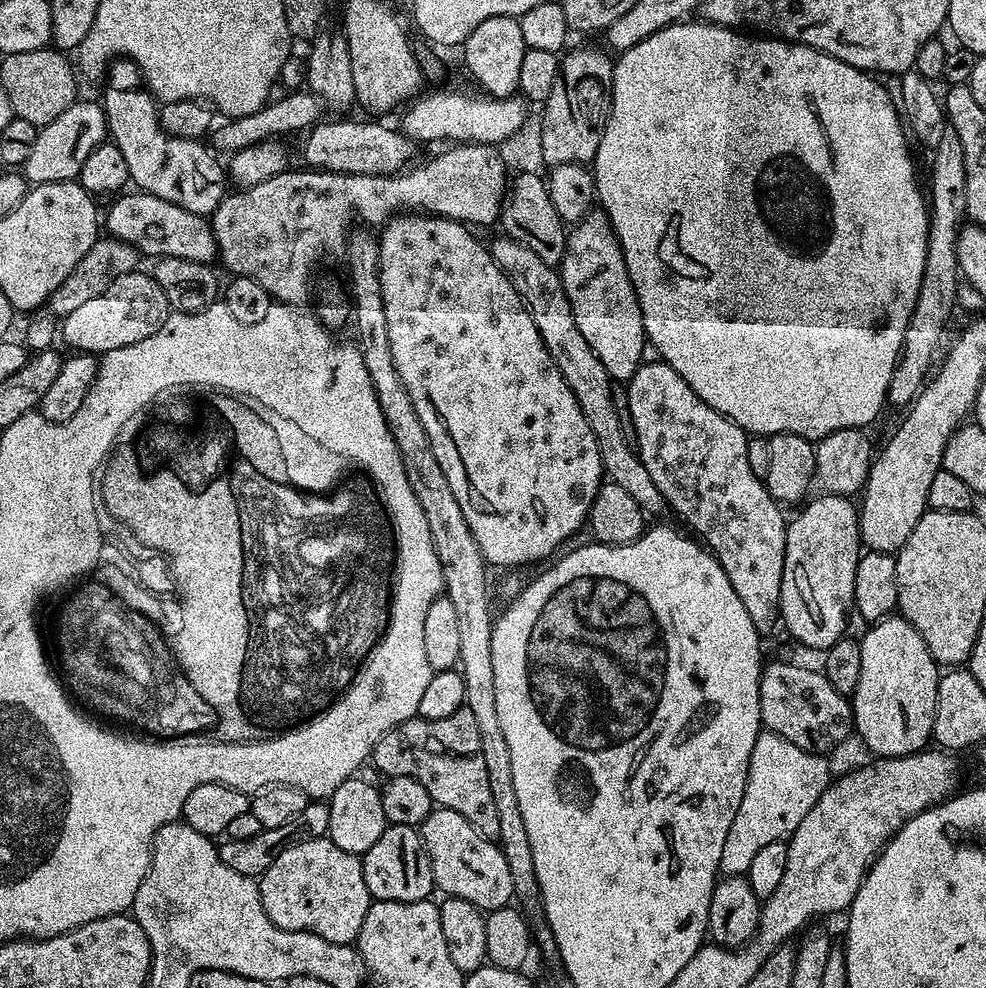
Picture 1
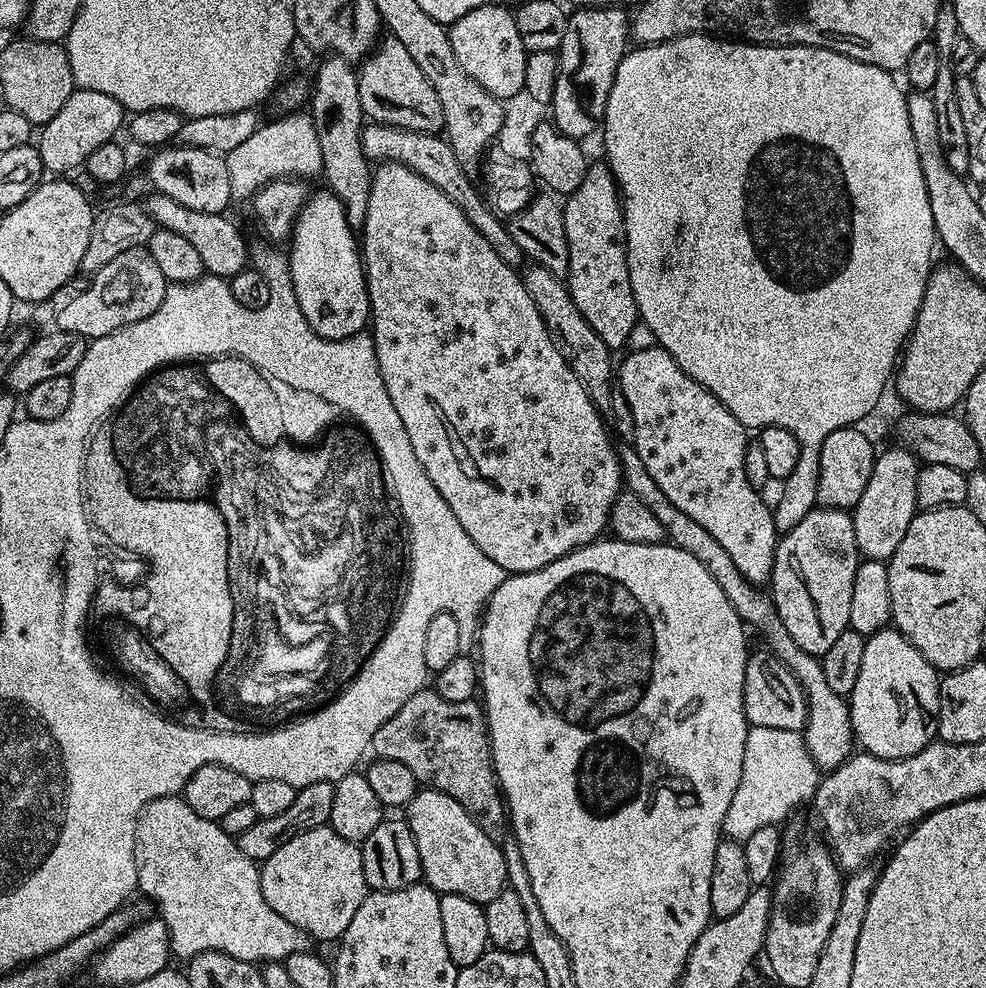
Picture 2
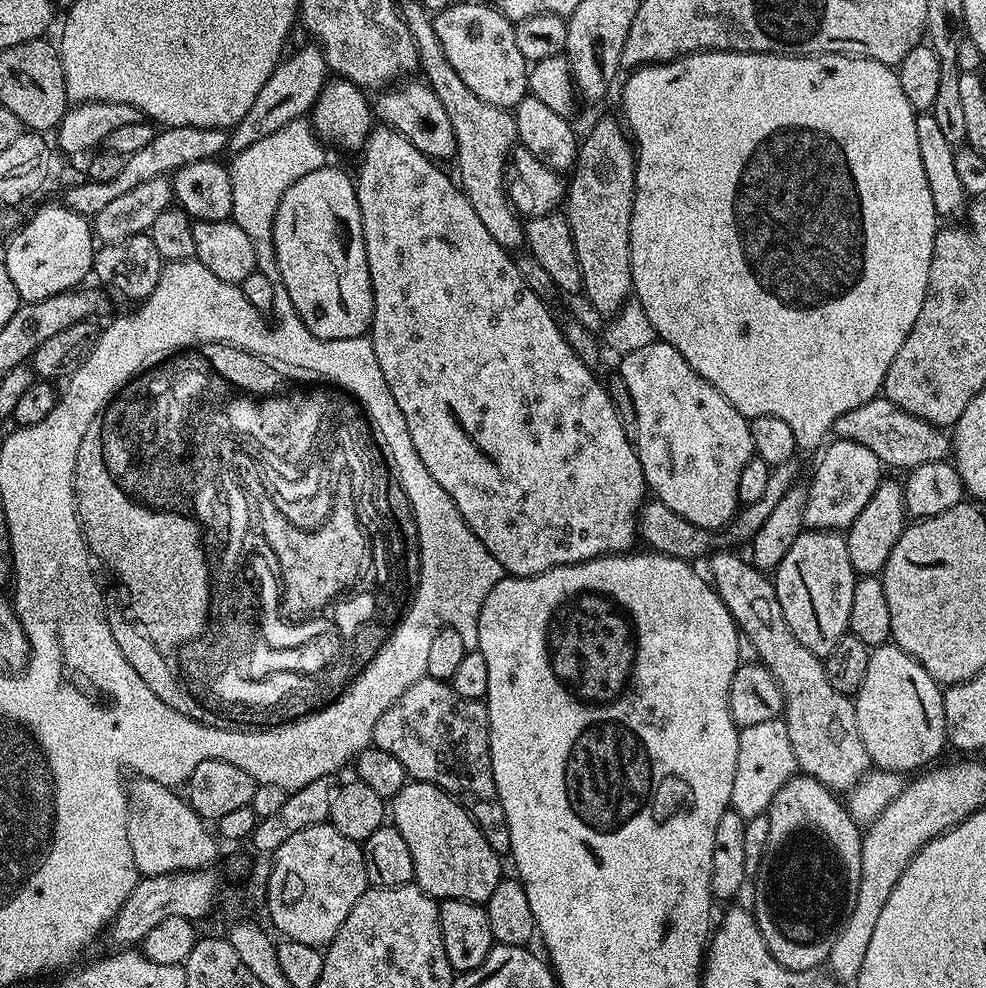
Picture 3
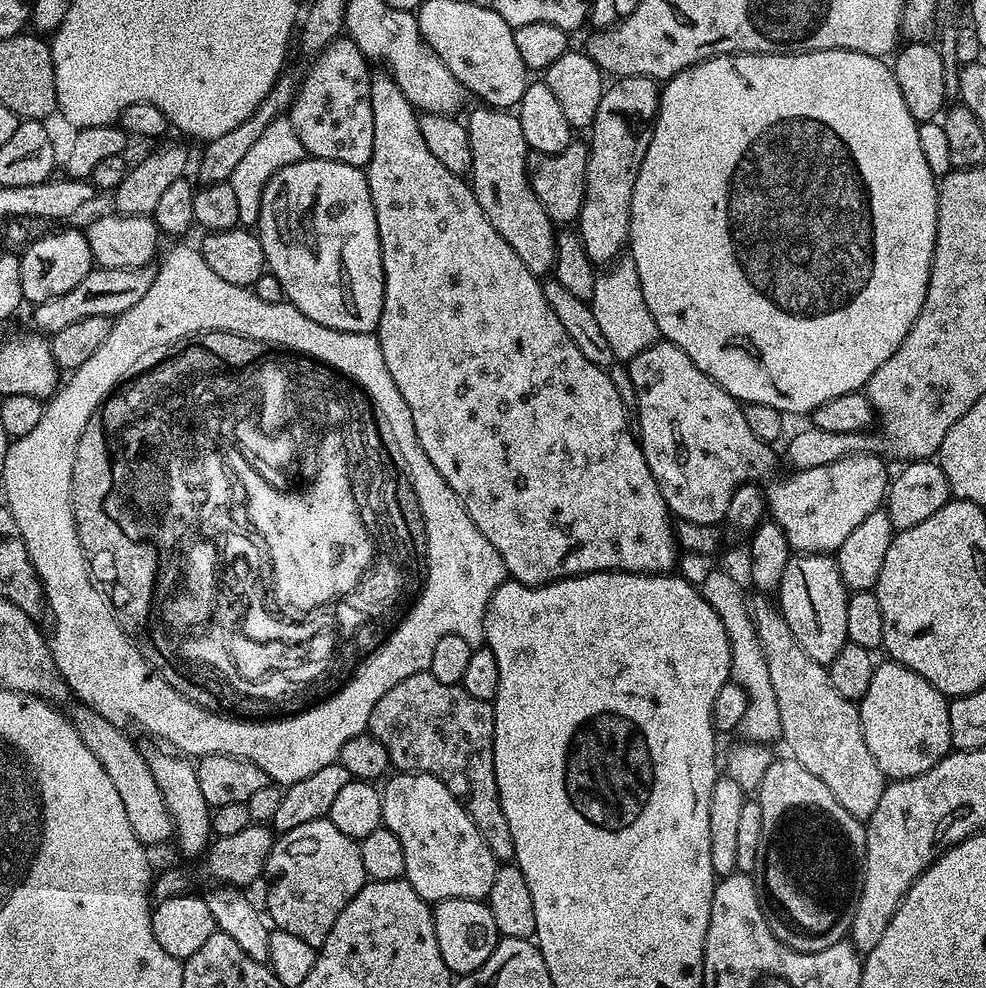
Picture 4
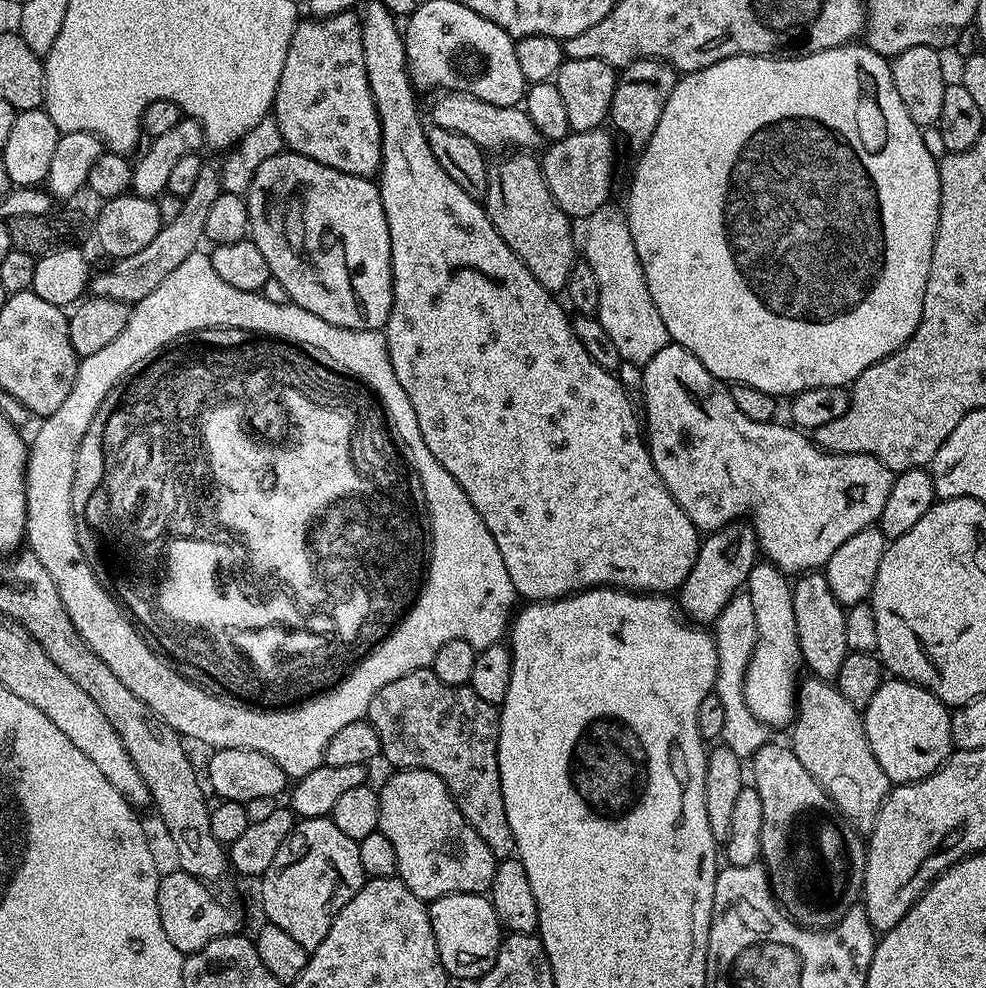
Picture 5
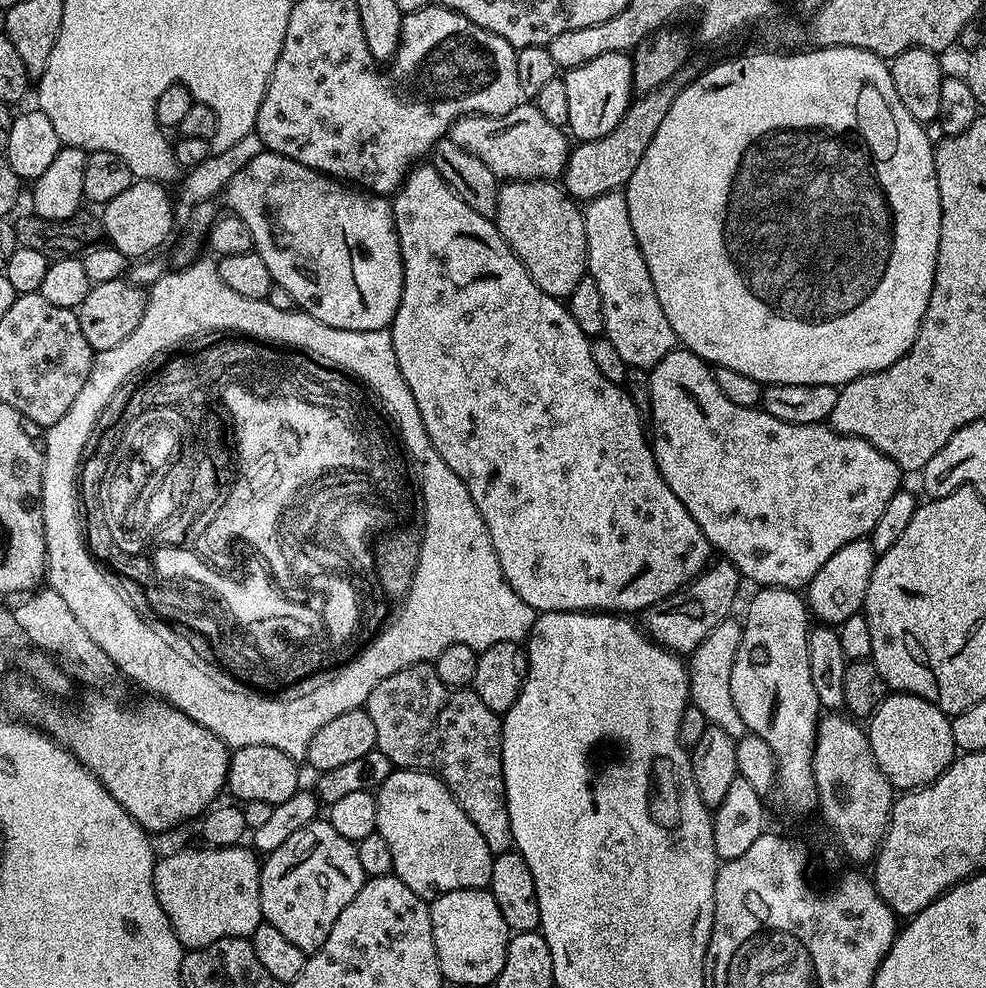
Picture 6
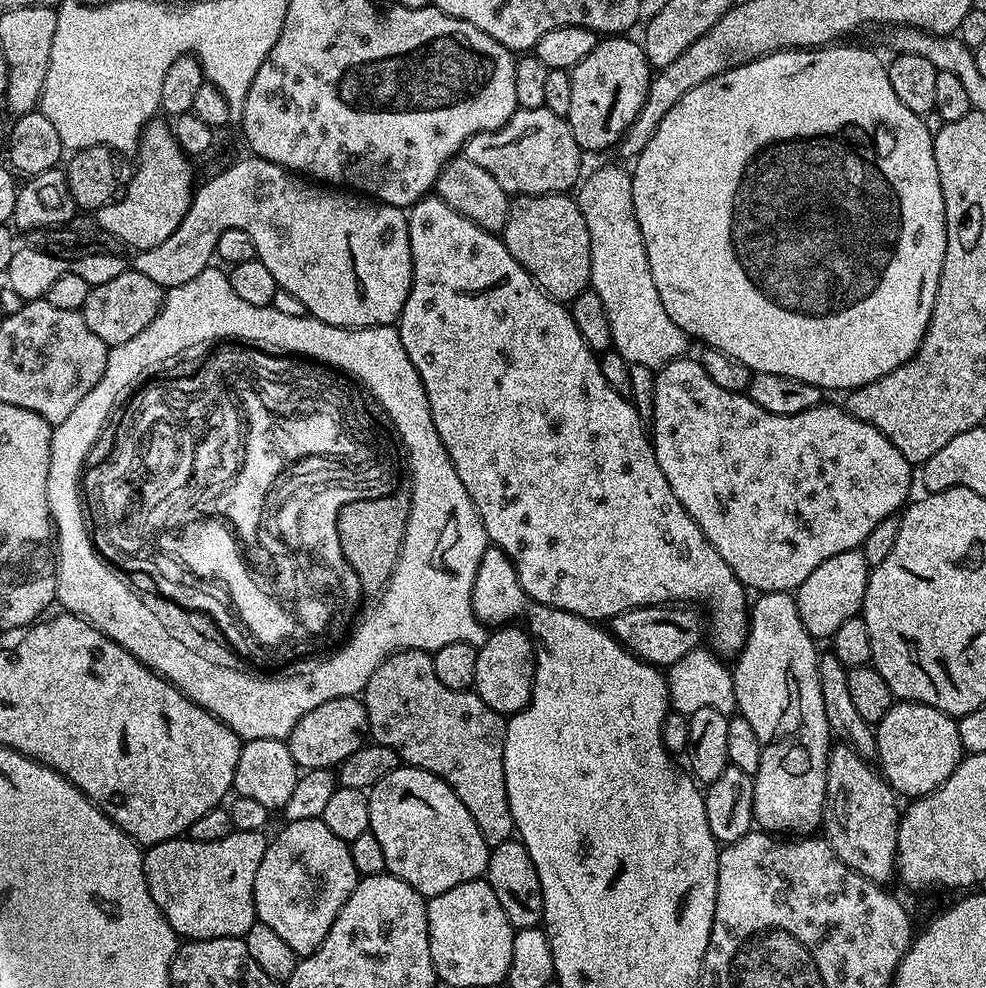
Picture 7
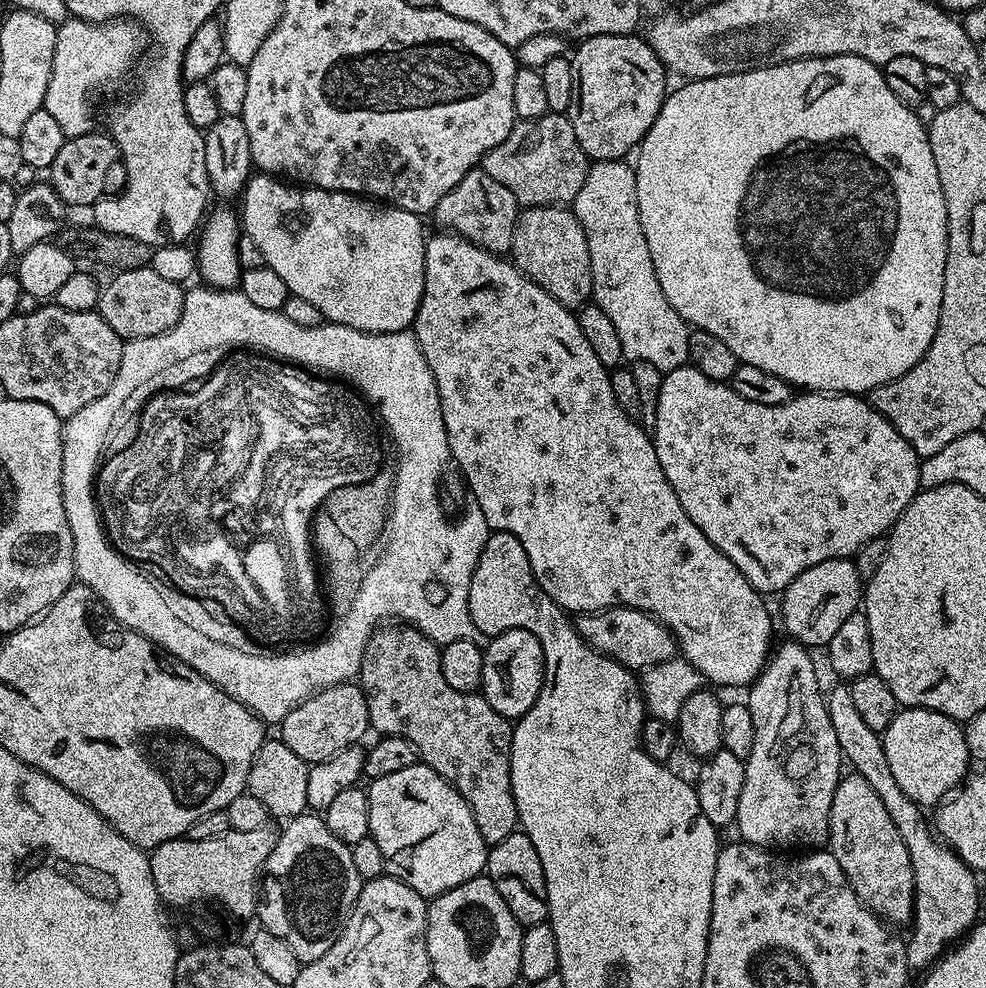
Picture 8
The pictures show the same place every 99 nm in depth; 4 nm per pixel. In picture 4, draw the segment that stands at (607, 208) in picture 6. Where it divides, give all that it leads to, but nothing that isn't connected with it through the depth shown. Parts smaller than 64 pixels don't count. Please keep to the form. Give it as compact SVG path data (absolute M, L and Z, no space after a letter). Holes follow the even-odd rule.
M621 255L604 271L596 277L594 294L590 301L592 313L606 338L606 343L610 345L613 357L620 362L630 362L642 350L646 350L661 339L660 331L654 322L654 314L650 314L650 309L646 307L646 298L642 298L638 270L631 255ZM608 270L609 272L604 272Z

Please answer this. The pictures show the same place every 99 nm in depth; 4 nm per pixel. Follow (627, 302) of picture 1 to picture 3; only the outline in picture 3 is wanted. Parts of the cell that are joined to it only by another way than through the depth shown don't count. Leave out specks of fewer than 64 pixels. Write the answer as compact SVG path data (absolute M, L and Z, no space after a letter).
M617 120L598 121L589 130L588 137L579 141L576 162L566 184L566 215L574 238L574 250L578 254L578 266L582 270L583 295L588 296L593 310L601 312L604 318L615 316L632 292L630 218L636 189L636 152L625 125Z

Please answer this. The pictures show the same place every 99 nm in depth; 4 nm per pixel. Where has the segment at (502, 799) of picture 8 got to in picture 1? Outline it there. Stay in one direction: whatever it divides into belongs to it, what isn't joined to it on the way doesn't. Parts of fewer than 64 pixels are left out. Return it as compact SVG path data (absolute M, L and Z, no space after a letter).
M466 706L450 714L450 718L413 718L394 726L374 746L370 764L381 772L381 777L405 776L422 782L433 805L462 814L482 838L499 841L498 810L490 795L490 774L486 774L486 761L482 759L482 741L478 739L474 714Z

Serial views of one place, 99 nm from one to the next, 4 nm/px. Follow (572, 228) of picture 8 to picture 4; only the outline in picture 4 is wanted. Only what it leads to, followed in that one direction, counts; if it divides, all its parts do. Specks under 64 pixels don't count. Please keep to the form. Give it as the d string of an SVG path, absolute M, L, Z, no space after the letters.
M476 106L466 119L470 140L470 166L467 175L474 198L482 206L482 214L490 218L490 226L506 238L510 250L522 258L526 270L538 278L553 271L556 262L556 234L552 220L542 210L542 204L532 189L530 179L530 149L522 138L518 118L503 108Z

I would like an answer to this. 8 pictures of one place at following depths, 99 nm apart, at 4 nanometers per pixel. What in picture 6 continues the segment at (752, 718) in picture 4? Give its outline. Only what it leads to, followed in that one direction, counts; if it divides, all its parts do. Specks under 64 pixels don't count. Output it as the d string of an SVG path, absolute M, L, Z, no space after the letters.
M729 618L718 622L710 634L690 653L688 665L688 694L691 707L706 714L709 725L726 730L733 738L745 735L742 714L734 706L734 697L730 694L730 670L734 666L734 654L738 654L738 642L742 642L743 623L739 619Z

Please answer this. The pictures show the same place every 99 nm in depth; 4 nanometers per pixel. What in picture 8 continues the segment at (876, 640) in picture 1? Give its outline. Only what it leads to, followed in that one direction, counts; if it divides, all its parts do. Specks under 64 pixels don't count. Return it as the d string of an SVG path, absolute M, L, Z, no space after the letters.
M901 707L894 722L882 733L886 758L898 786L918 805L936 806L956 791L969 775L970 757L964 729L946 714L929 708Z

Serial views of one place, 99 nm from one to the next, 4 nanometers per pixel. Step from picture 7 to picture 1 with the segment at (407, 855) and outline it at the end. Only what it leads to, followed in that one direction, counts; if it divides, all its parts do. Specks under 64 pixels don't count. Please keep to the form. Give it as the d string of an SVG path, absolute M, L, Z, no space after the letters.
M433 807L418 831L430 862L432 883L439 891L440 888L444 891L445 897L462 898L485 913L513 903L510 866L506 866L499 843L482 838L462 814L449 808Z

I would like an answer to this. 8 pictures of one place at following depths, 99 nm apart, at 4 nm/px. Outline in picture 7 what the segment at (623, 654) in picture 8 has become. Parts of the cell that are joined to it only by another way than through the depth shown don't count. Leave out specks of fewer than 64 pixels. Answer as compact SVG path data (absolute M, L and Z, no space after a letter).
M692 606L628 608L611 617L610 631L616 641L629 652L633 652L639 660L645 660L647 664L667 666L678 662L678 658L686 658L686 654L690 654L690 650L701 643L702 616L695 610L697 611Z

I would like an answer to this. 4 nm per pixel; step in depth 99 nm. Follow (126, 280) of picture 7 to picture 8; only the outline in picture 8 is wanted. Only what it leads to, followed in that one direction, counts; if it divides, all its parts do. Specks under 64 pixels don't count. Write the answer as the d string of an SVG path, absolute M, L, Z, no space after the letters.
M151 266L118 272L111 278L113 280L109 284L101 287L98 311L102 318L106 318L110 330L114 330L121 340L150 338L176 325L184 305L185 289L181 285L154 274Z

